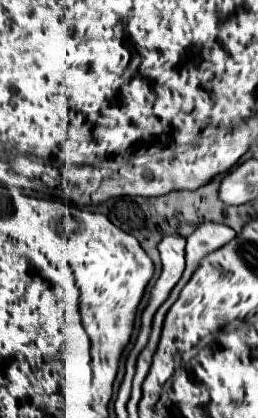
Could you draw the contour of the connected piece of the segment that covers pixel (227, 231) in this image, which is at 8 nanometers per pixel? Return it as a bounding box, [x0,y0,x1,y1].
[185,223,235,277]

